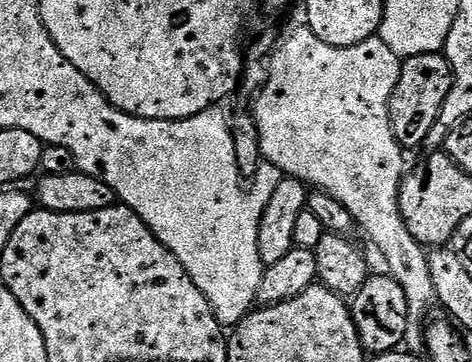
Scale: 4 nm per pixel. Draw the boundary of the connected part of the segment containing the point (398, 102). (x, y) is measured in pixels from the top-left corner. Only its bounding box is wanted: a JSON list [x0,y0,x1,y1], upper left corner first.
[390,52,453,151]

